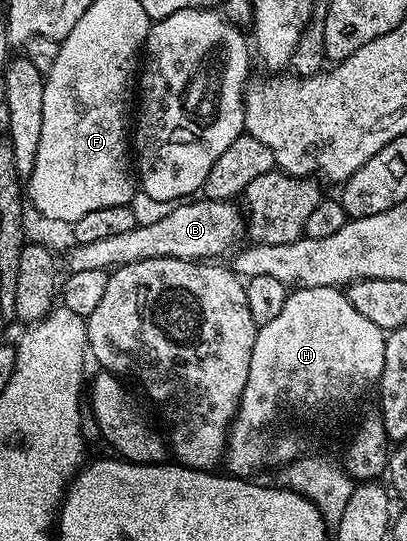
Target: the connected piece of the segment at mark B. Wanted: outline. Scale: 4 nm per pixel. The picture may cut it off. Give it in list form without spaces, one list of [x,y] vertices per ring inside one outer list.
[[[182,200],[174,205],[168,216],[160,216],[156,224],[134,226],[132,232],[95,240],[92,244],[75,245],[70,254],[69,273],[89,272],[90,269],[113,271],[149,258],[189,258],[191,260],[214,260],[238,237],[244,234],[244,214],[230,200]]]

